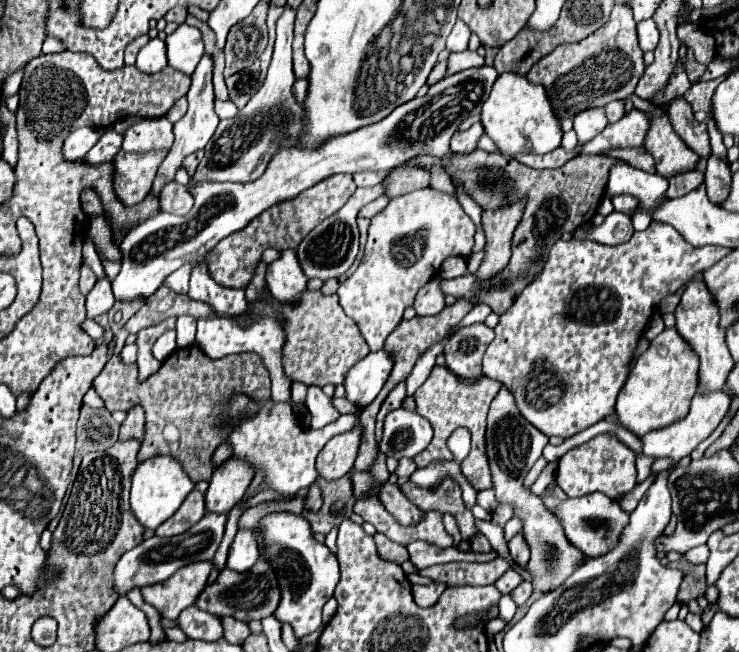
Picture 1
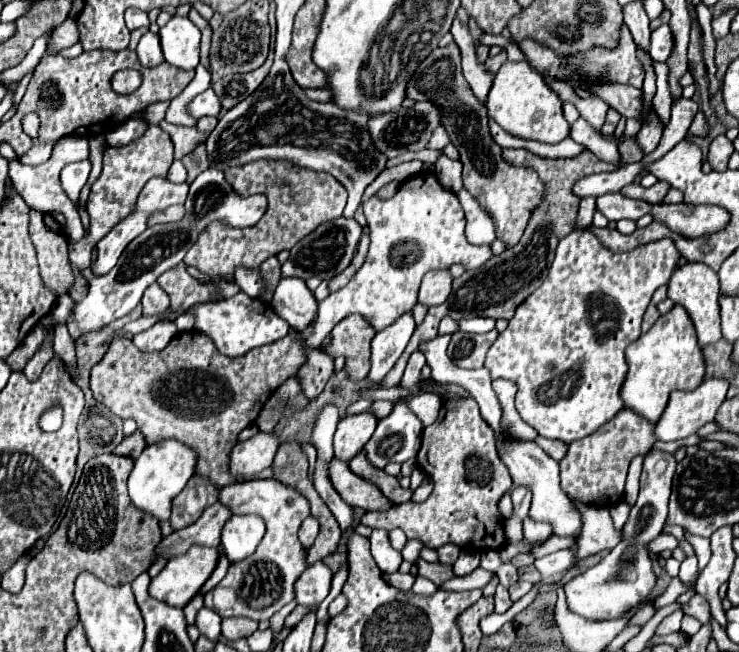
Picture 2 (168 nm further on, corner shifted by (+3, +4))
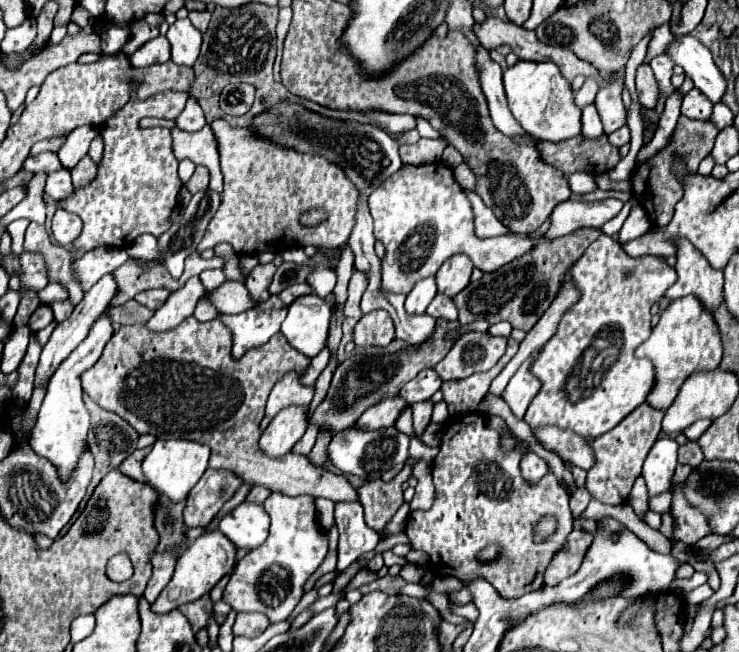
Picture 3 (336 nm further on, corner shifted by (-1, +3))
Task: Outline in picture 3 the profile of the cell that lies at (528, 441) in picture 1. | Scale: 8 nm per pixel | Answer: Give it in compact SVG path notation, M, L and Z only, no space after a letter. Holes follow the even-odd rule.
M524 361L522 367L514 373L514 377L510 379L510 383L506 385L504 393L502 393L502 399L510 405L512 413L516 415L516 419L522 419L532 397L538 393L540 389L540 383L534 375L530 375L528 371L530 367L530 361Z

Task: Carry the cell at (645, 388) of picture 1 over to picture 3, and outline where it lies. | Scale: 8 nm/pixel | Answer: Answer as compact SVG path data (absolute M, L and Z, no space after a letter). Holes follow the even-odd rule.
M688 295L684 299L676 299L668 305L668 309L664 309L660 313L660 321L658 325L652 329L650 337L634 351L636 357L646 357L654 363L654 383L652 391L646 397L646 403L654 409L666 411L680 385L684 383L686 377L690 377L690 373L694 371L710 371L716 369L720 359L722 359L722 343L720 343L720 335L714 323L714 317L702 307L702 303Z

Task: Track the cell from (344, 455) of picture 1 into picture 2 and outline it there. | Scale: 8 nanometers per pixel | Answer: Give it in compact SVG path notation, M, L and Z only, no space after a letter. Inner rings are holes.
M370 410L340 420L338 430L334 434L334 456L338 456L344 462L352 460L362 450L366 440L370 440L376 424L378 418Z

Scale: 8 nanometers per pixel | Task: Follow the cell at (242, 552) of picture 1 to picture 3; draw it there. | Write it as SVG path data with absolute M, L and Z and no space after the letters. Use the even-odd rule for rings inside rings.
M242 503L230 511L218 529L236 545L236 549L256 549L268 537L270 517L258 503Z

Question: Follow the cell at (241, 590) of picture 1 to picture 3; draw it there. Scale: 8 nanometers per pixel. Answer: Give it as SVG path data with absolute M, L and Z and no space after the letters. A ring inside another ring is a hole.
M272 491L262 505L272 519L270 535L258 549L238 561L222 599L238 613L264 613L272 623L280 623L302 599L304 583L322 563L328 541L318 525L310 495L286 497L284 493Z

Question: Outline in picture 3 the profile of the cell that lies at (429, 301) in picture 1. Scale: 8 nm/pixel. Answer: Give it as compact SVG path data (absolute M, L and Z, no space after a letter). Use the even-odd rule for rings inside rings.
M466 255L450 257L436 273L438 293L454 297L468 285L470 273L472 273L472 261Z

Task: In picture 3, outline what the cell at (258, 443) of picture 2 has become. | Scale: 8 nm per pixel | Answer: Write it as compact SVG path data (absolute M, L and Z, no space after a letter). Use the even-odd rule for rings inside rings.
M286 407L282 409L266 427L260 437L260 451L270 457L278 459L292 451L294 443L304 435L308 427L306 407Z

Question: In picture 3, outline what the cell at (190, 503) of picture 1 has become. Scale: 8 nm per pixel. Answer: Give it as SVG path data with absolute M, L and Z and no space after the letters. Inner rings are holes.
M208 469L188 493L184 509L186 527L206 527L220 507L238 491L242 481L230 471Z

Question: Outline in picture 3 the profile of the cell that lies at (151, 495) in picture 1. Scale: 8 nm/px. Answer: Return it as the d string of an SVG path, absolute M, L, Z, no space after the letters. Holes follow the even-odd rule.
M156 441L152 451L146 455L142 463L142 471L146 475L146 481L150 487L154 487L158 493L166 495L170 501L178 503L184 501L188 491L198 483L202 473L208 467L208 457L210 457L210 447L194 441Z

